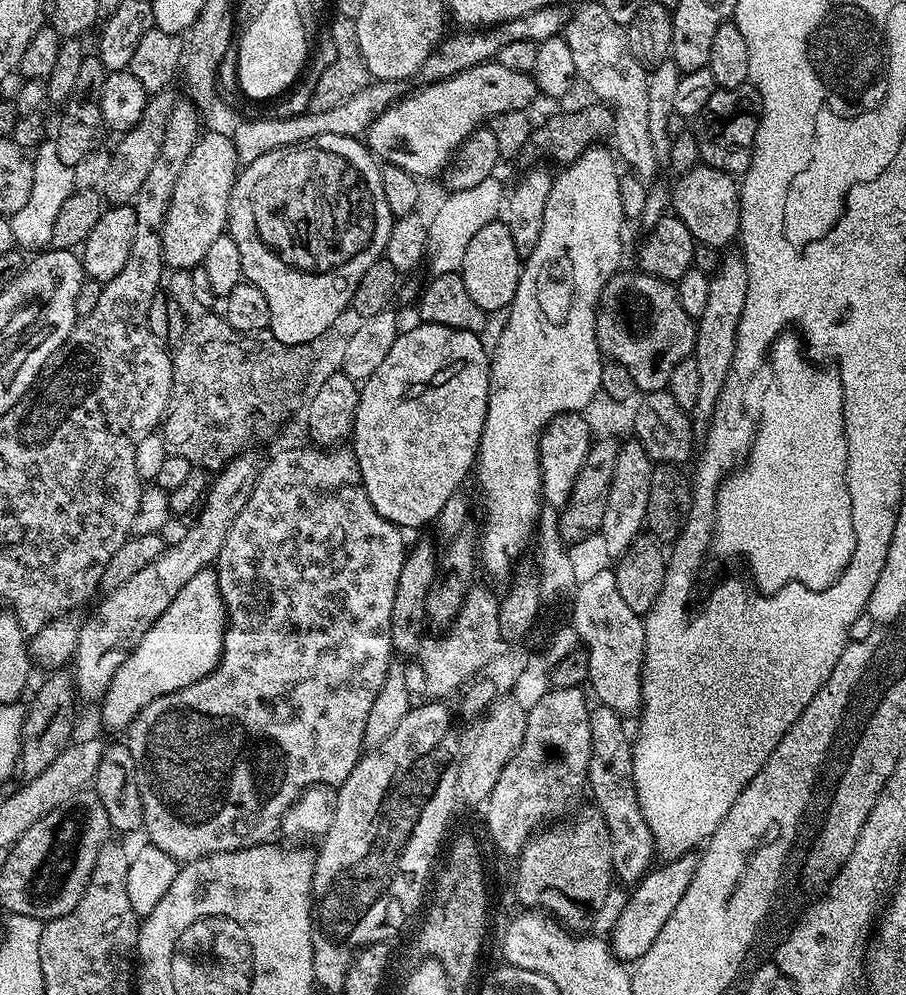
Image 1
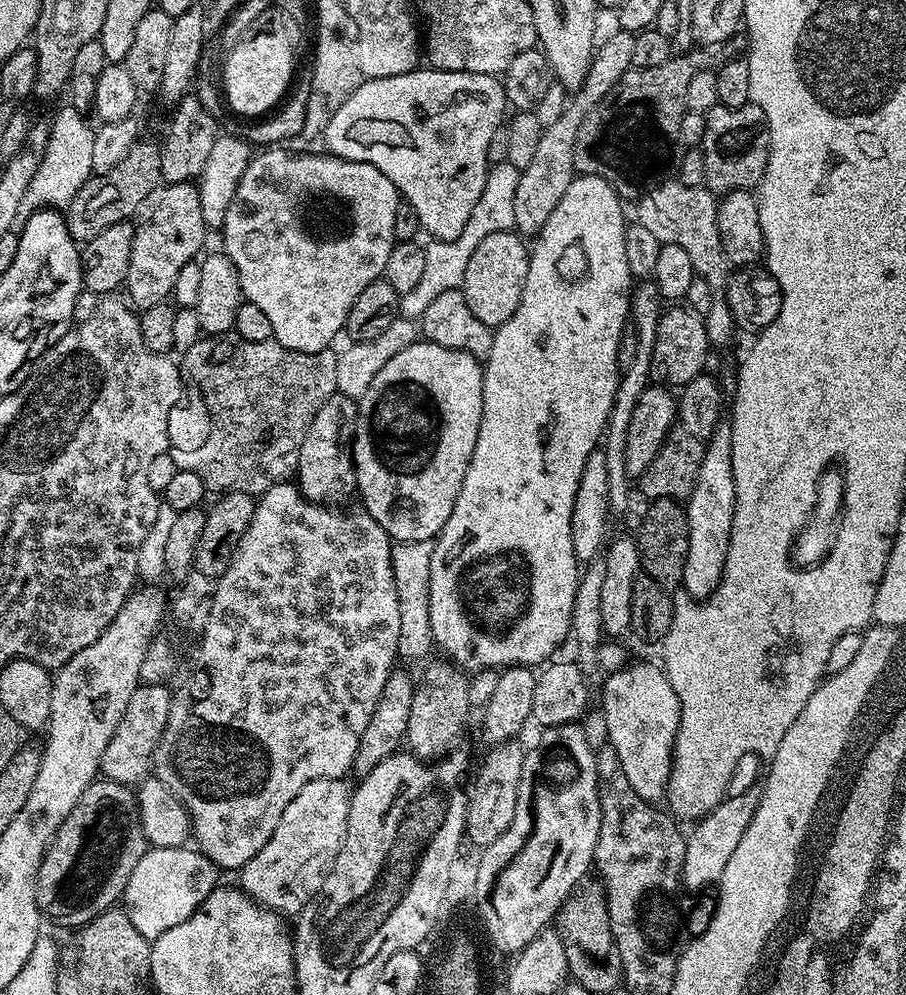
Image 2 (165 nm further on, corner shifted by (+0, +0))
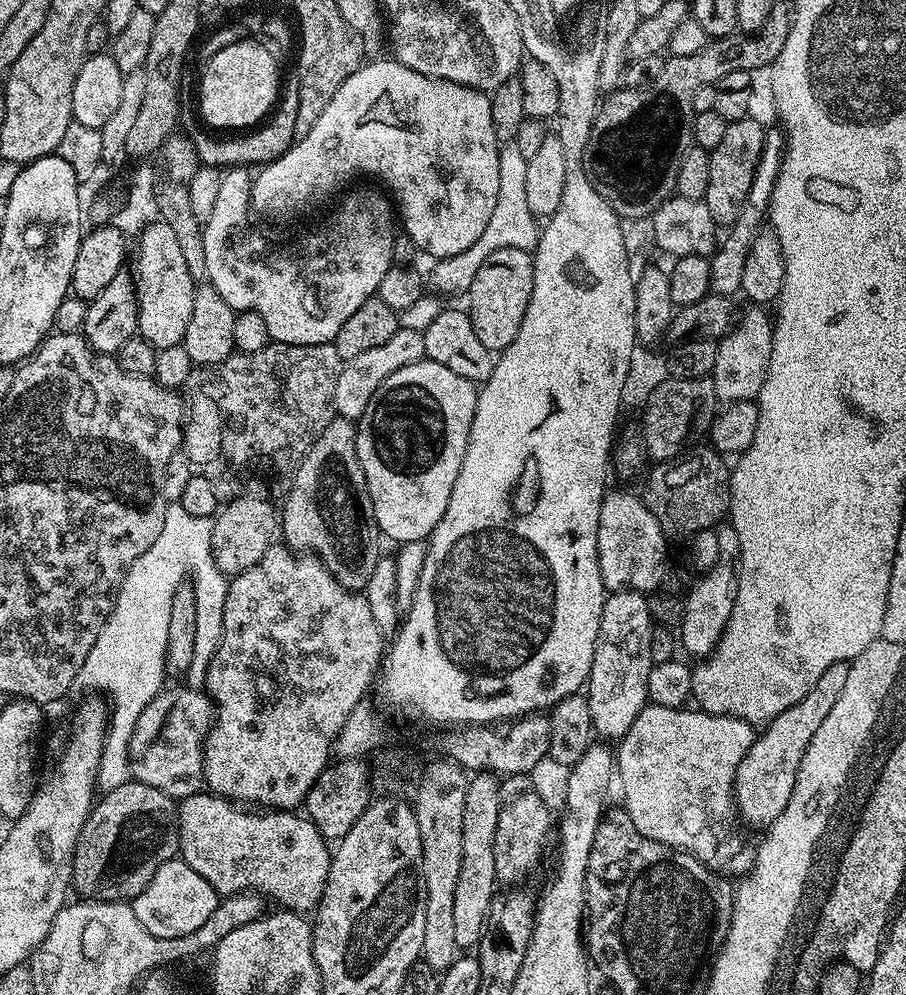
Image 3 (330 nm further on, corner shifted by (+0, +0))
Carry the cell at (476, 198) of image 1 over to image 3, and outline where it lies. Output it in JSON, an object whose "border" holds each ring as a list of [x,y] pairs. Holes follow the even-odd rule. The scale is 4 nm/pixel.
{"border":[[[508,142],[501,147],[498,154],[498,202],[494,202],[494,210],[487,213],[484,229],[480,233],[475,233],[474,239],[466,246],[466,250],[462,250],[462,254],[454,254],[453,256],[441,256],[435,261],[436,264],[432,268],[432,280],[430,276],[430,284],[437,288],[435,291],[441,297],[460,296],[463,297],[470,290],[470,286],[474,282],[474,274],[478,274],[478,270],[482,266],[482,262],[486,262],[486,258],[490,258],[490,254],[494,254],[494,250],[506,250],[513,248],[514,250],[526,250],[532,252],[536,247],[536,243],[540,241],[541,225],[538,218],[530,210],[530,206],[526,202],[526,166],[528,159],[526,154],[522,154],[522,150],[518,150],[515,142]]]}

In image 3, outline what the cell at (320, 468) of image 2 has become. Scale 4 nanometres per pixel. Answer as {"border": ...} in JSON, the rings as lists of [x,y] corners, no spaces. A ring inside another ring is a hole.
{"border":[[[336,416],[326,426],[326,430],[318,434],[318,438],[305,454],[304,461],[298,466],[296,477],[292,479],[292,489],[284,497],[282,507],[284,507],[284,512],[282,508],[282,540],[287,547],[293,552],[317,556],[343,588],[353,590],[366,588],[367,580],[374,573],[374,568],[382,557],[380,551],[382,533],[376,524],[366,478],[358,462],[356,424],[353,421]]]}

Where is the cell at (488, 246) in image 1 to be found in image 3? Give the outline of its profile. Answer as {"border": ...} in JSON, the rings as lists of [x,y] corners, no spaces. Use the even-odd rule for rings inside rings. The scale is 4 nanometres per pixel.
{"border":[[[494,250],[486,262],[474,274],[474,282],[466,293],[466,311],[470,322],[474,322],[474,330],[478,338],[486,345],[486,350],[493,354],[504,351],[514,338],[518,338],[518,326],[522,326],[522,318],[526,318],[526,306],[530,306],[530,298],[534,290],[534,256],[526,250]]]}

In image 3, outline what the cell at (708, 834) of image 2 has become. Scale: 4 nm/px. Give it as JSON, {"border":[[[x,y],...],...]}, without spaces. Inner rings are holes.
{"border":[[[849,661],[834,662],[822,673],[822,678],[814,682],[810,694],[802,698],[802,702],[794,702],[782,714],[778,714],[769,724],[763,725],[764,732],[755,737],[746,750],[746,758],[736,771],[733,796],[736,798],[736,810],[741,821],[744,820],[752,828],[766,830],[786,810],[786,802],[790,802],[790,794],[794,794],[794,778],[798,778],[798,766],[802,766],[802,754],[806,754],[806,746],[810,746],[810,738],[818,731],[818,726],[826,719],[826,714],[834,710],[834,702],[842,694],[842,686],[846,686],[846,674]]]}

